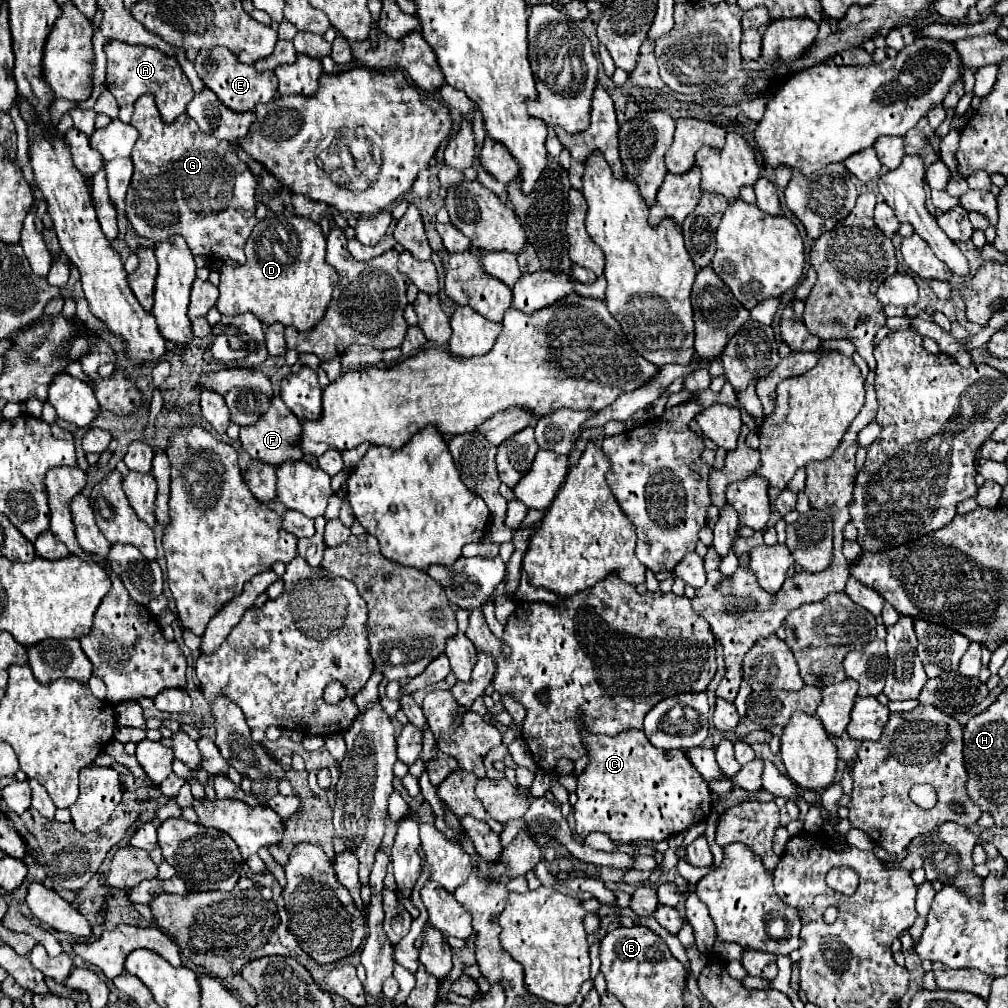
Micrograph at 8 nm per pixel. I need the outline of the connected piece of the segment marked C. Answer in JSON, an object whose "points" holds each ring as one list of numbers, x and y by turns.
{"points":[[582,731,582,739,588,745,590,765,578,775,578,801,572,811,578,835,600,831,616,843,658,843,684,833,712,813,708,783,684,757,684,751,664,755,664,751,650,745,642,731,620,733,618,737]]}

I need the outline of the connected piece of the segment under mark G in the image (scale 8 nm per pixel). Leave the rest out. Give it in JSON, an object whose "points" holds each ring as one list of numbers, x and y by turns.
{"points":[[142,95,134,103,132,125,138,129,140,137,132,149,134,175,126,195,126,219,140,237,148,237,154,243,166,241,172,235,182,235,192,251,192,255,204,255,220,261,246,262,244,243,258,223,254,217,256,211,256,179,250,173,248,165,242,163,236,155,236,149,230,149,228,143,218,141,214,135,206,135,194,125,194,121,184,113,174,123,166,125,160,119,154,97]]}

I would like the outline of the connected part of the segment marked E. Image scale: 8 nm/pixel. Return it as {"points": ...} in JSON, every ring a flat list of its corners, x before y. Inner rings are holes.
{"points":[[214,47,214,49,204,49,198,51,196,55,196,73,204,81,204,85,216,93,216,97,236,113,246,113,254,111,258,103,268,103,276,95,278,79,273,71,258,72,253,65,242,64,236,61,236,57,226,49,226,47]]}

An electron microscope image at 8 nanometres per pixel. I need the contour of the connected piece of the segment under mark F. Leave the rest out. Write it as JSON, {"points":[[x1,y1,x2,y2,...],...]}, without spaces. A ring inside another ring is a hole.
{"points":[[280,397,272,399,268,413,262,415,262,421,258,421,258,425,250,425,240,431,240,443,242,443,244,451,252,459,270,463,274,467,280,467,286,461,304,459,304,453,300,449,300,437,302,437,302,423,298,421,298,417,294,417,294,413,290,413,290,409,286,409,286,405]]}

